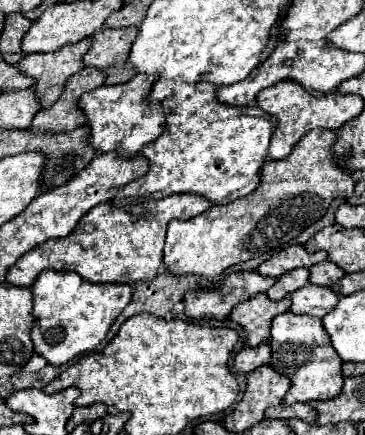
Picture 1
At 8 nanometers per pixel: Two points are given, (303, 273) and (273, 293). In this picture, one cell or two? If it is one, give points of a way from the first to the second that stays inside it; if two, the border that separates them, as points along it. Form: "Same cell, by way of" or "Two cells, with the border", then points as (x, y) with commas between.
Same cell, by way of (292, 284), (277, 289)

